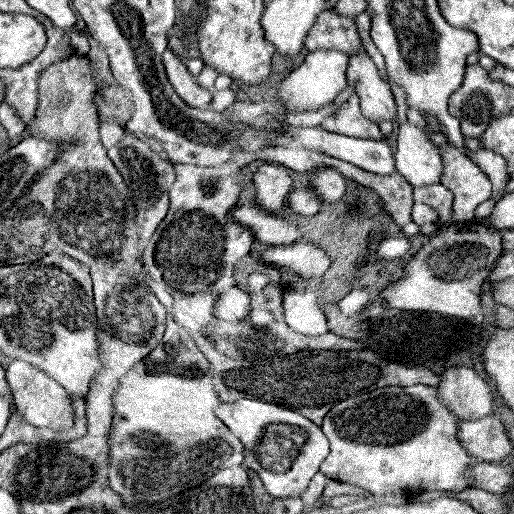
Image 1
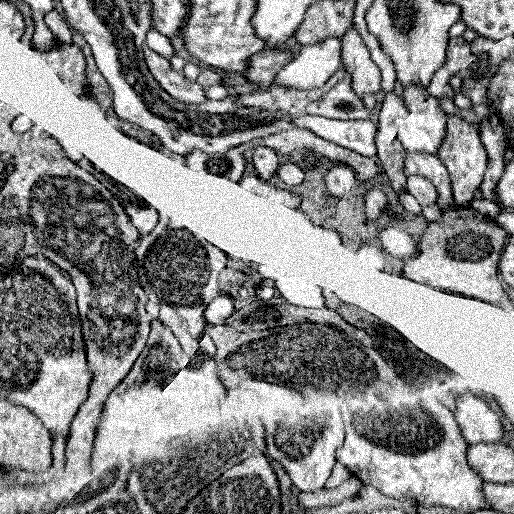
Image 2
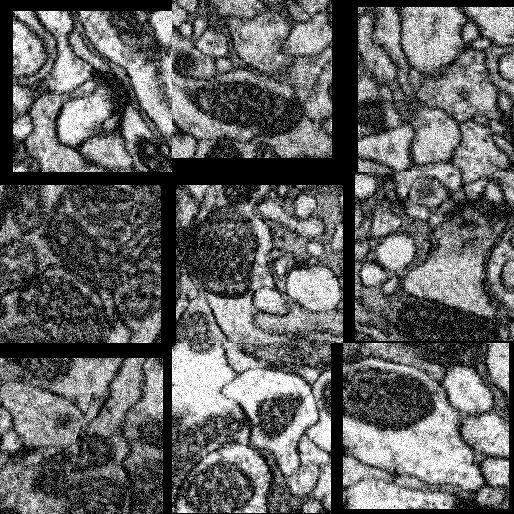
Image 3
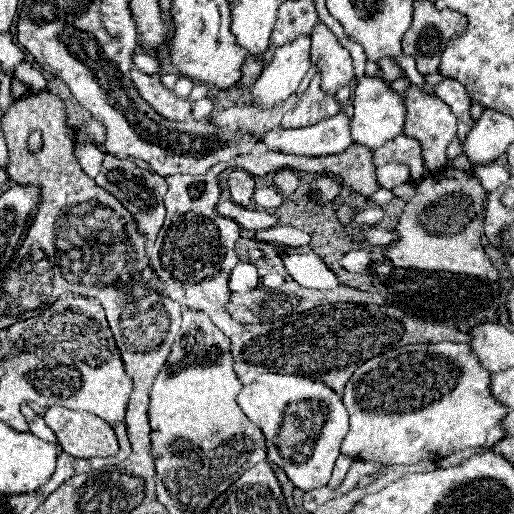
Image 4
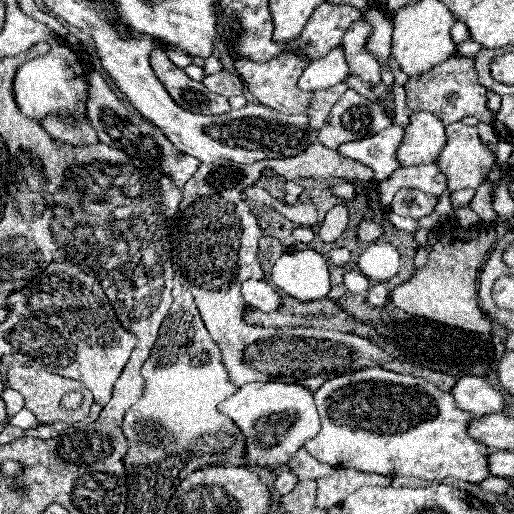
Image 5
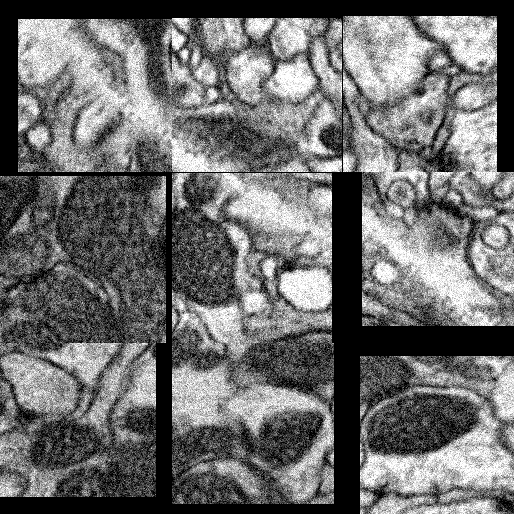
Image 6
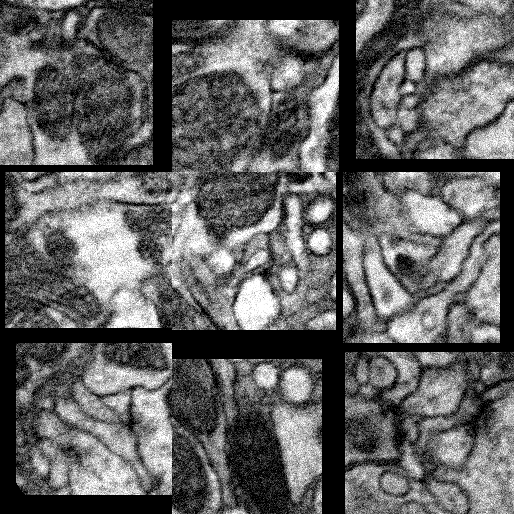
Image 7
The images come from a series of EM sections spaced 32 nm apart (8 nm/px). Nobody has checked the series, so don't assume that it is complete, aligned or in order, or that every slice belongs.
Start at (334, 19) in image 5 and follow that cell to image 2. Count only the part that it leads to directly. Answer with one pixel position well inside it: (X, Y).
(332, 19)

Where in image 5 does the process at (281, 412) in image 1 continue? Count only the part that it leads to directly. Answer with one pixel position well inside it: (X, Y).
(279, 418)

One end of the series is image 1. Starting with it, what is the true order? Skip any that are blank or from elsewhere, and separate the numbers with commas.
1, 4, 2, 7, 6, 3, 5

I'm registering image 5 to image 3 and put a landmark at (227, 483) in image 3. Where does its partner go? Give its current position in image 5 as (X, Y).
(210, 503)

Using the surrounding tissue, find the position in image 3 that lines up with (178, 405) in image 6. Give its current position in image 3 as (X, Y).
(179, 392)

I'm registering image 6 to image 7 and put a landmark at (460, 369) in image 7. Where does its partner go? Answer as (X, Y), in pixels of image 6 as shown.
(403, 157)

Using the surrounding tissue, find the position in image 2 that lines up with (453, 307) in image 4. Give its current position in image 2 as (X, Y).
(422, 376)

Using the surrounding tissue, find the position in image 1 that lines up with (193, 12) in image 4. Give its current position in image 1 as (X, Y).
(228, 0)

